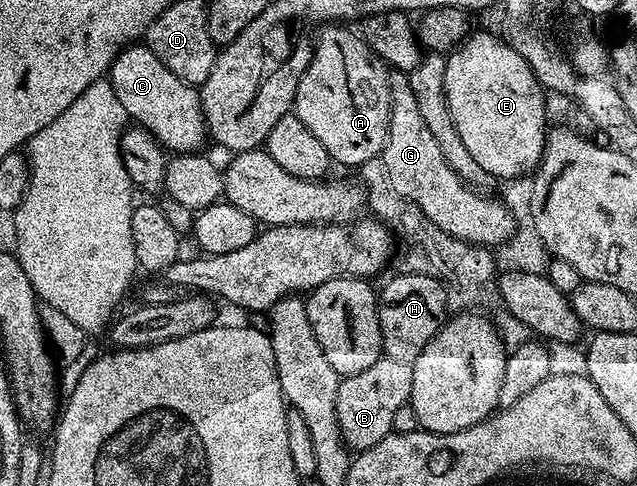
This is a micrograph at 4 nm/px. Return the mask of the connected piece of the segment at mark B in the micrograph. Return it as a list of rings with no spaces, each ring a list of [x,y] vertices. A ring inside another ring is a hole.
[[[382,356],[366,372],[341,377],[338,388],[338,424],[349,451],[359,452],[374,448],[378,440],[392,433],[398,408],[409,405],[414,376],[409,363]]]

